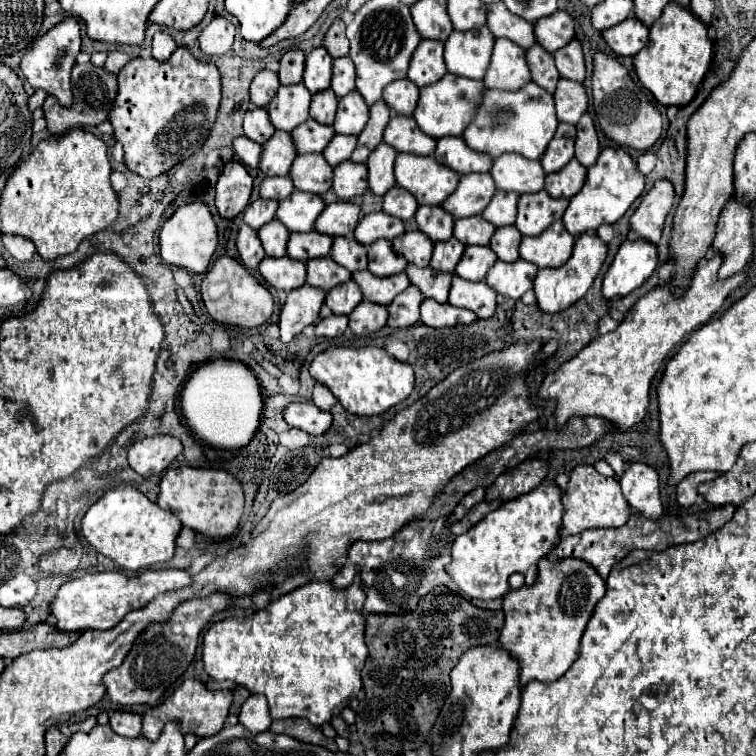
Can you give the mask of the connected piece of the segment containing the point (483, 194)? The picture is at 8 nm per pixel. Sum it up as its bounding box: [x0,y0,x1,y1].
[440,173,496,219]

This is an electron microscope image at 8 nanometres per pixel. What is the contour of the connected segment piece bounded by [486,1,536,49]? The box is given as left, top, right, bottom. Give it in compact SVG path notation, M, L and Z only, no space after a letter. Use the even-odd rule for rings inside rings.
M502 1L488 5L488 21L486 21L490 33L498 39L510 39L522 49L528 49L532 43L536 43L534 27L530 21L524 21L522 17L516 17L506 9Z

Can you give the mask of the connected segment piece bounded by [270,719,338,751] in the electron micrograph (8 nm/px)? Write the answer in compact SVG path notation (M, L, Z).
M284 719L284 721L272 721L270 725L272 733L288 733L290 737L304 741L304 743L314 743L314 745L322 745L326 749L338 749L334 739L324 737L324 733L314 727L310 721L306 719Z

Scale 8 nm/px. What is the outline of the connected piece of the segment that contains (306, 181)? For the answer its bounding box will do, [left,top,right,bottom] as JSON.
[290,153,332,195]

